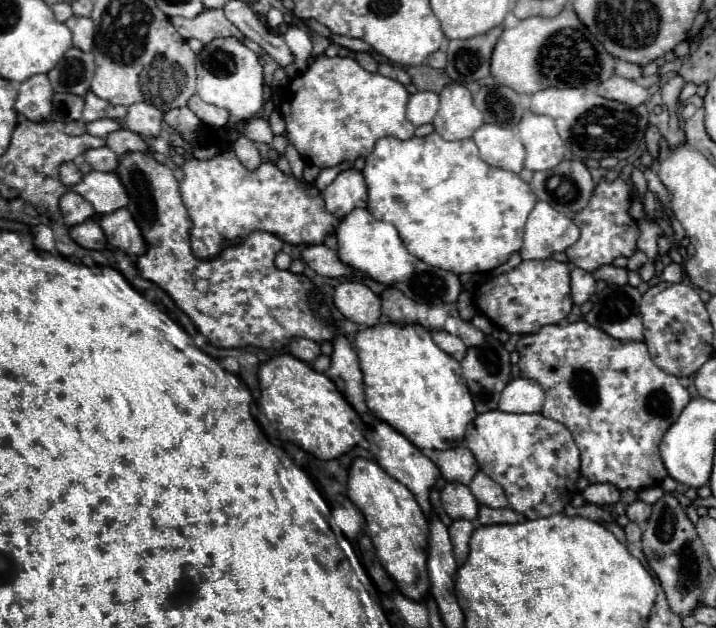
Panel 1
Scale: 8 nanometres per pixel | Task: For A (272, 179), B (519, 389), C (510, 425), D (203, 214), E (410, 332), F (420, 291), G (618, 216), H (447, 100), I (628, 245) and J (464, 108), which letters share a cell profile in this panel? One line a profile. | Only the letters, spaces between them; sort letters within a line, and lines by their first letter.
A D
B
C
E
F
G I
H J

